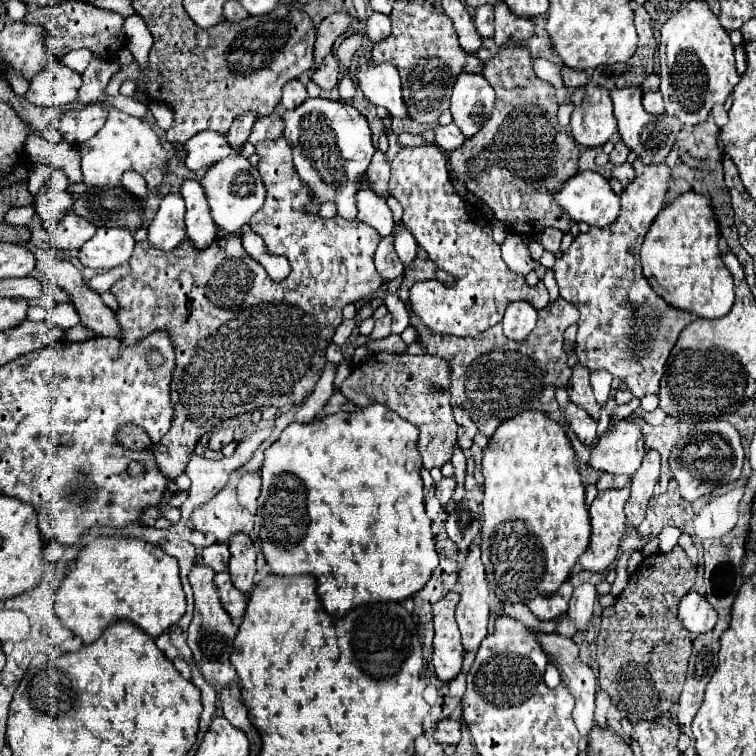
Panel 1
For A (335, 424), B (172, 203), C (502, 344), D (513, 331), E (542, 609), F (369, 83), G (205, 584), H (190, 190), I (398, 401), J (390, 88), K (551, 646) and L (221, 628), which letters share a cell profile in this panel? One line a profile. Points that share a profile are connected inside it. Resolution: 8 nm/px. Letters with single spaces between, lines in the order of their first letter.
A
B
C
D
E
F J
G L
H
I
K

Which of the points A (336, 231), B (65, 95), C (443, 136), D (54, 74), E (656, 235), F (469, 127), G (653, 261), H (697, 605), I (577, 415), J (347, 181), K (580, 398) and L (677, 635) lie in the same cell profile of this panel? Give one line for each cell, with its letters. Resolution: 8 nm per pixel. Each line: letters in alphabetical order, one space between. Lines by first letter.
A
B D
C
E G
F
H
I
J
K
L

